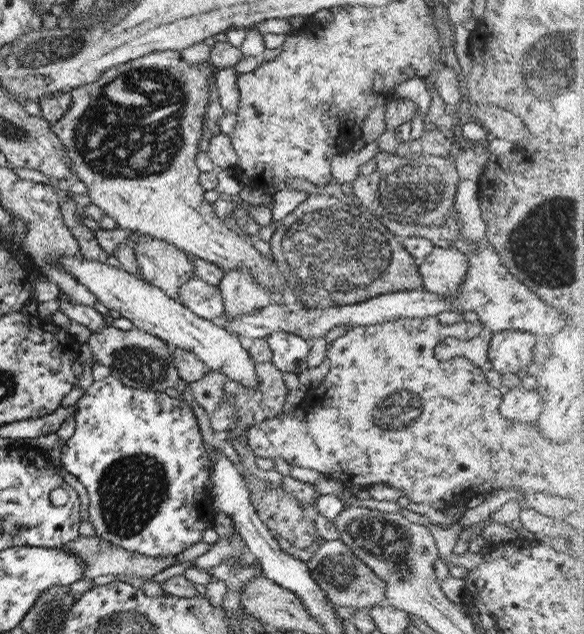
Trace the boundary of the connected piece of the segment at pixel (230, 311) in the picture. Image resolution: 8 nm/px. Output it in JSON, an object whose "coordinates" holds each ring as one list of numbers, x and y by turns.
{"coordinates":[[247,267,226,269,217,286,226,317,240,317,262,309,272,302,269,293,260,288]]}

